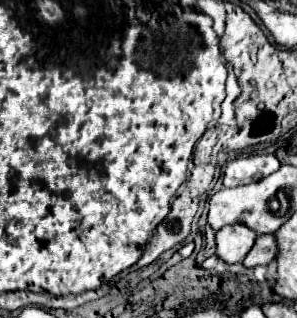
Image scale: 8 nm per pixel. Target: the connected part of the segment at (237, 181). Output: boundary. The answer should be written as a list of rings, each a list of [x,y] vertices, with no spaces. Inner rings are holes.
[[[249,155],[249,157],[237,157],[233,161],[227,161],[225,165],[225,187],[239,187],[255,183],[271,173],[275,173],[281,167],[279,159],[275,155]]]

